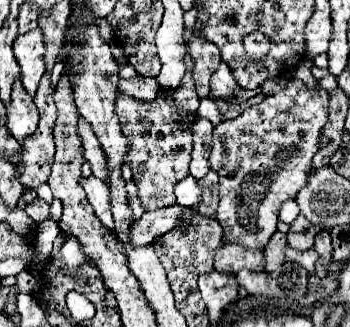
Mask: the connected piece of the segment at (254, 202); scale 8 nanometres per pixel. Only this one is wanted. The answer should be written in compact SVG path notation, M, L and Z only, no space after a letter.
M293 78L283 92L215 126L209 162L219 172L219 208L215 218L223 228L223 244L239 244L247 250L263 250L267 246L277 230L281 204L295 198L309 180L311 158L319 148L327 110L327 90L307 90L303 82Z

